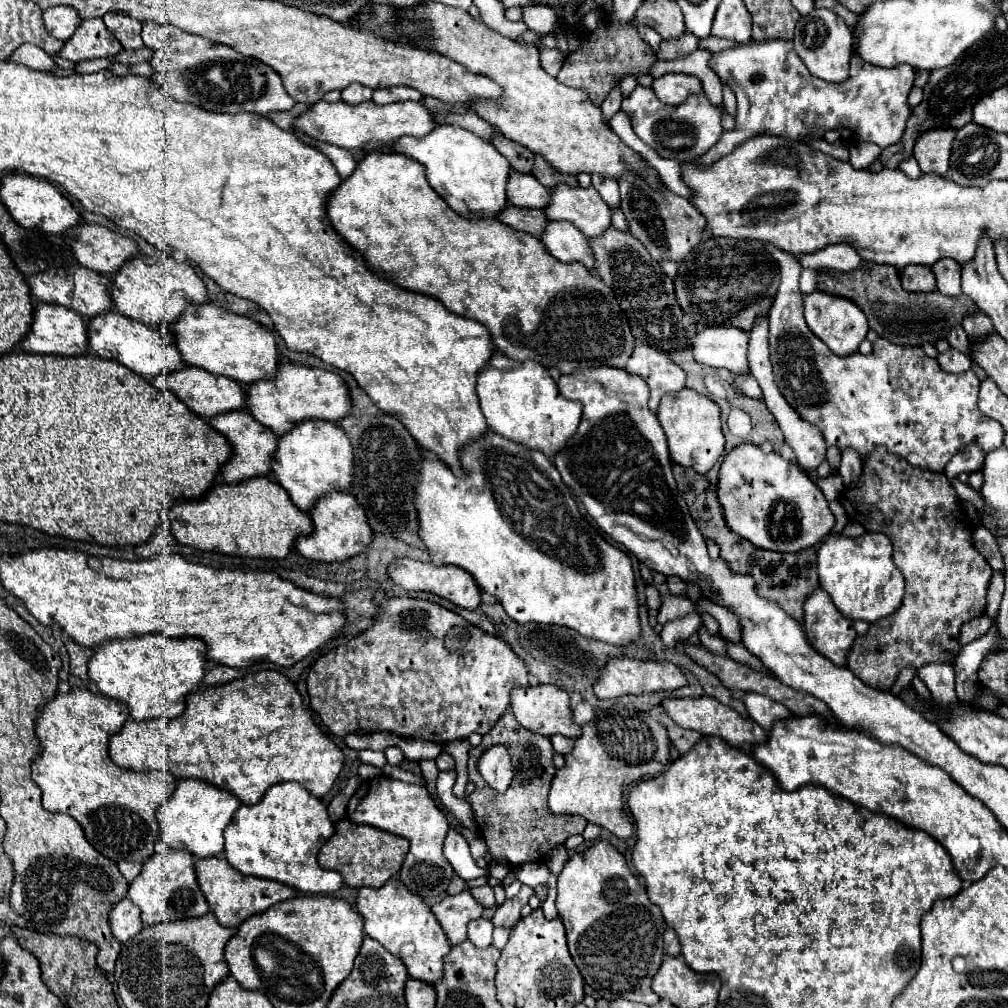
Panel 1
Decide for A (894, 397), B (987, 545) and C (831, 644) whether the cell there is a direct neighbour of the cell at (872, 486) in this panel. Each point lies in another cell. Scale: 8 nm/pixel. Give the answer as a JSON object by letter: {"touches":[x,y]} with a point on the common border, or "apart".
{"A":{"touches":[902,458]},"B":{"touches":[979,551]},"C":{"touches":[850,650]}}

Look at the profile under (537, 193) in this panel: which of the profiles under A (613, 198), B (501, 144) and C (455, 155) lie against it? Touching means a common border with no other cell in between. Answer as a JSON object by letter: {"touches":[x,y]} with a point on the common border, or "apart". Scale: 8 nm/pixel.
{"A":"apart","B":{"touches":[522,172]},"C":{"touches":[507,187]}}

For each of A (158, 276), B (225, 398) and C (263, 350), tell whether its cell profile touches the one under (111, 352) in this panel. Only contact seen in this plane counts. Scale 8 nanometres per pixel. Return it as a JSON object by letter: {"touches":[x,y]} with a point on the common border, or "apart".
{"A":{"touches":[137,320]},"B":{"touches":[169,371]},"C":{"touches":[175,344]}}

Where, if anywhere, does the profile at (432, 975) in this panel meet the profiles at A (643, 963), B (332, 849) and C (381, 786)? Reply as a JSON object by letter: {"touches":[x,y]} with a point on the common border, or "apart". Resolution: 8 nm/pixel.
{"A":"apart","B":{"touches":[378,886]},"C":{"touches":[409,888]}}

